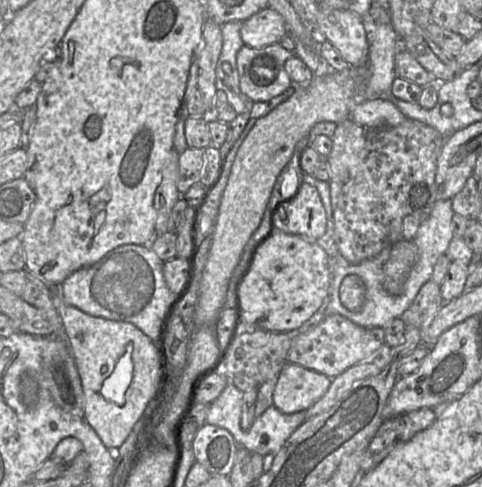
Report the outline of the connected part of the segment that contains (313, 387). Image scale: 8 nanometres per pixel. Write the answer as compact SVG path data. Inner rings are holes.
M287 363L281 369L273 391L273 406L285 414L305 412L329 389L332 379Z

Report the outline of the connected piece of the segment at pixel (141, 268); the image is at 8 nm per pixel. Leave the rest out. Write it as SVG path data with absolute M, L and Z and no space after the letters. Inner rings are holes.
M122 245L95 264L73 272L57 286L58 295L92 316L131 323L158 344L165 320L177 301L165 283L162 264L149 246Z

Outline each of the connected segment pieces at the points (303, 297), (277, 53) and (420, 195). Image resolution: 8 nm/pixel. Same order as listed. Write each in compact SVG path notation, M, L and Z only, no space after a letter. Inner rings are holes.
M272 230L254 250L249 267L237 285L238 321L234 334L255 331L297 332L325 303L331 274L325 245Z
M279 43L260 49L243 46L236 56L241 94L251 103L282 94L292 85L284 65L293 57L296 54Z
M347 119L337 125L331 140L332 149L326 156L333 219L330 240L347 261L359 263L405 240L402 221L406 216L418 217L420 223L428 217L437 201L437 160L446 137L434 127L414 119L406 119L395 127L377 129L365 128Z

